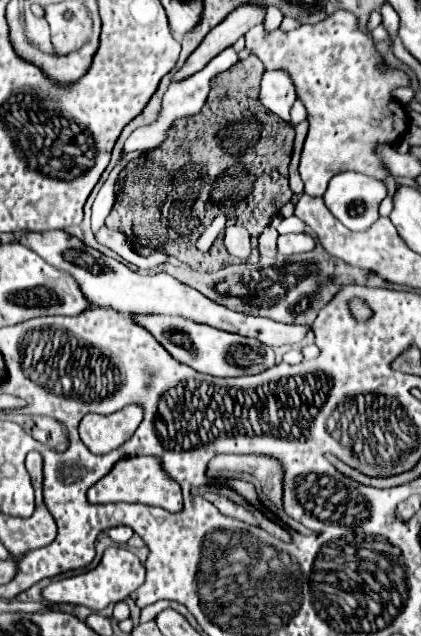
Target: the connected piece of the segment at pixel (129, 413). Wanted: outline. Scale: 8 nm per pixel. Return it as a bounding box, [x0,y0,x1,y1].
[78,406,142,454]

